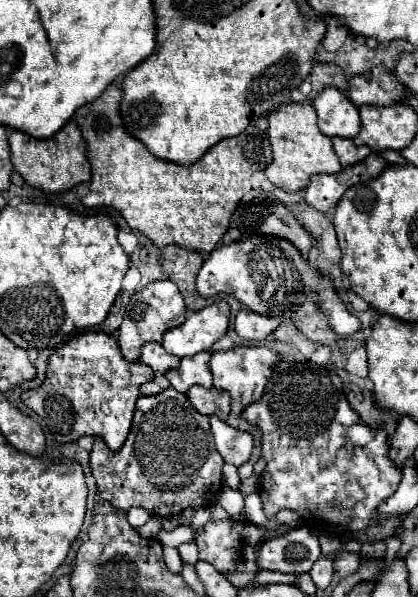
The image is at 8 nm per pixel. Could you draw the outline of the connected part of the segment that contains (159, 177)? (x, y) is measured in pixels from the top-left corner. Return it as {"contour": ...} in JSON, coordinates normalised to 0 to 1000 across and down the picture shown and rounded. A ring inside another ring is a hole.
{"contour":[[[268,139],[230,169],[182,186],[220,276],[220,300],[196,340],[206,347],[273,347],[316,384],[354,394],[378,414],[421,407],[459,420],[502,424],[545,387],[555,350],[603,317],[603,290],[636,283],[651,270],[651,243],[636,219],[593,209],[574,226],[517,240],[464,276],[426,276],[368,263],[340,236],[297,216],[287,169],[292,146]]]}

